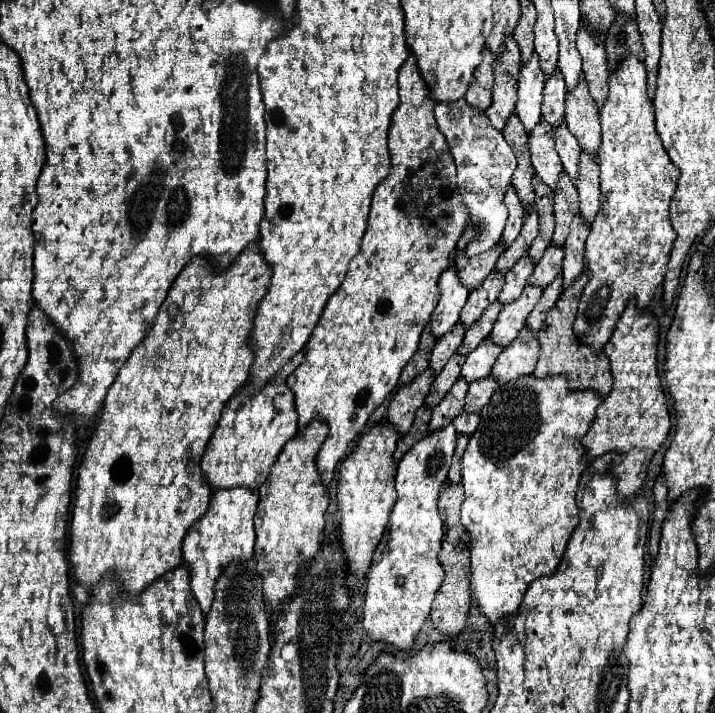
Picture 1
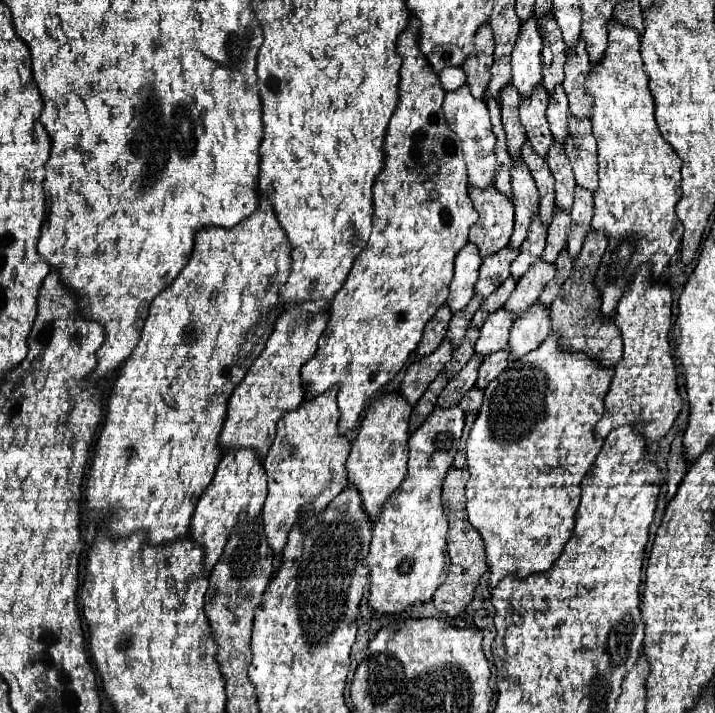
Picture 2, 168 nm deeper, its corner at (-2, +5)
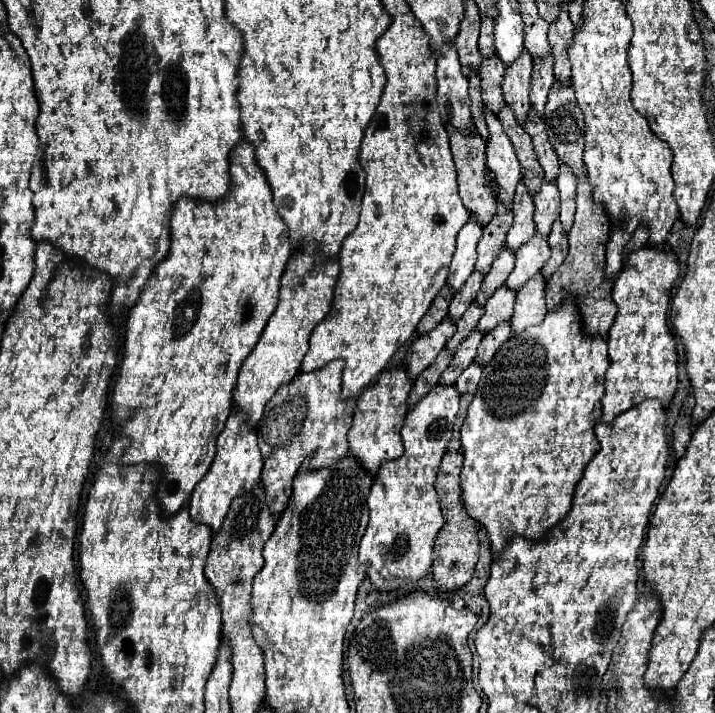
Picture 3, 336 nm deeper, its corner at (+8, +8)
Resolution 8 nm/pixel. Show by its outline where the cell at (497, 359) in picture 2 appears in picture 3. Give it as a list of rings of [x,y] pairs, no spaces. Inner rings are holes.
[[[505,320],[505,322],[501,322],[497,328],[489,330],[489,332],[483,336],[483,340],[481,340],[479,348],[477,348],[475,360],[477,360],[479,364],[487,364],[487,362],[493,358],[493,354],[497,352],[497,348],[499,348],[509,336],[511,336],[511,326],[509,326],[509,320]]]

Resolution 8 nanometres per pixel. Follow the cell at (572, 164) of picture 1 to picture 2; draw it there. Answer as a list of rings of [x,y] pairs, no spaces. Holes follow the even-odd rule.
[[[555,87],[555,95],[551,95],[549,99],[549,107],[547,107],[547,119],[549,119],[549,127],[551,133],[555,137],[557,143],[565,145],[567,137],[569,137],[569,107],[567,107],[567,95],[561,87]]]

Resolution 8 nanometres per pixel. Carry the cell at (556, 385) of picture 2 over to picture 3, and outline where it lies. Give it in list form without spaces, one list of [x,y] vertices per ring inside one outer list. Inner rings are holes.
[[[567,298],[567,300],[563,300],[561,306],[547,312],[547,316],[541,324],[531,326],[531,328],[523,330],[521,334],[513,334],[495,352],[491,362],[483,366],[481,384],[477,386],[475,400],[469,406],[465,424],[461,428],[461,444],[463,444],[463,456],[465,456],[463,470],[461,470],[461,488],[463,488],[463,502],[465,502],[465,508],[467,508],[467,514],[471,518],[475,518],[479,524],[485,526],[485,530],[489,534],[489,540],[491,540],[493,554],[499,554],[509,544],[509,538],[515,536],[515,534],[525,536],[525,538],[543,538],[551,530],[551,526],[559,524],[559,518],[565,518],[565,514],[571,508],[575,484],[581,480],[587,462],[599,452],[599,442],[595,438],[593,426],[601,418],[601,396],[605,394],[605,372],[609,368],[607,340],[601,338],[601,336],[589,336],[581,328],[583,328],[583,322],[581,322],[579,310],[577,310],[575,302],[571,298]]]

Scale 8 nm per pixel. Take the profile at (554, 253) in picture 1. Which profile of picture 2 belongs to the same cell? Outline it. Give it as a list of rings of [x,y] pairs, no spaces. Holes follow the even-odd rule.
[[[555,211],[553,221],[547,229],[547,247],[541,255],[541,259],[545,259],[547,263],[555,263],[557,255],[567,247],[567,235],[569,235],[569,223],[571,223],[571,215],[569,211]]]

